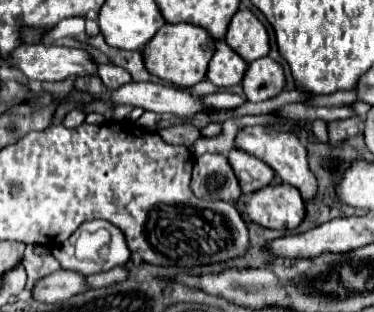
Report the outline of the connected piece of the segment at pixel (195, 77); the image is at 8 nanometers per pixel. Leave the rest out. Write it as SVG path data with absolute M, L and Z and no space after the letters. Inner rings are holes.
M166 24L164 30L158 30L156 38L144 46L144 66L150 74L166 80L174 86L188 88L198 84L208 70L208 62L216 50L216 40L200 26L194 24Z

